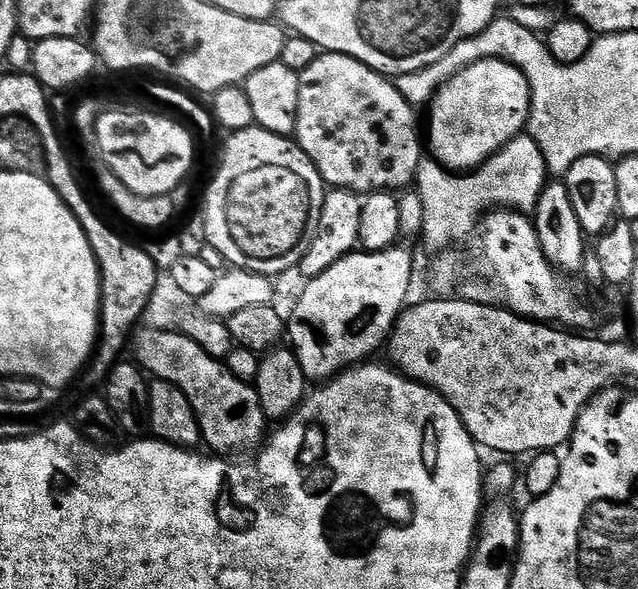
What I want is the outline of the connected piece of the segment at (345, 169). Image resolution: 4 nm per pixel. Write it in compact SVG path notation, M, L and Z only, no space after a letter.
M330 52L320 53L309 64L309 68L301 71L300 75L300 103L297 104L296 124L293 133L294 141L307 153L309 160L319 170L324 183L328 187L340 190L354 190L360 196L366 196L376 192L403 192L416 181L421 153L419 153L419 134L415 131L416 107L407 102L405 96L399 91L398 85L388 75L378 74L373 68L369 68L366 62L358 62L355 58L350 58L348 54L332 54Z

